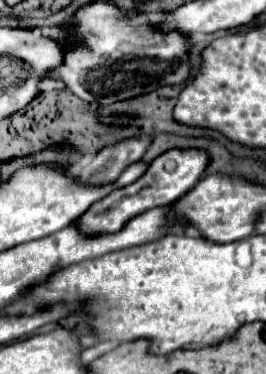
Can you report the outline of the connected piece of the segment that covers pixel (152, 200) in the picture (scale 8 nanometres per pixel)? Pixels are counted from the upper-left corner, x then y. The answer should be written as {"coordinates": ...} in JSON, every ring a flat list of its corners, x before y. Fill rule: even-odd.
{"coordinates":[[173,148,167,150,165,154,157,156,147,172,133,184,113,190,109,196,105,196,101,202,95,202,81,218,79,218,79,228,87,234,105,234,105,232,117,232,123,222,127,222,131,216,141,214,143,210,151,210,155,206,167,206,173,204,175,200,183,198,183,194,187,194,205,174,211,156,205,150,199,148,189,148,193,152,193,160,195,162,187,162,187,148],[193,182,193,186,191,186]]}

